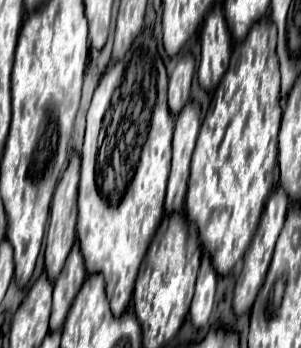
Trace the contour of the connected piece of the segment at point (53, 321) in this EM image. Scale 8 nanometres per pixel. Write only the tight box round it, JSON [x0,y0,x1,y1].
[50,244,86,332]

